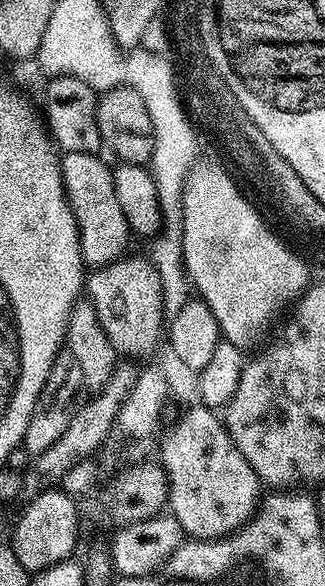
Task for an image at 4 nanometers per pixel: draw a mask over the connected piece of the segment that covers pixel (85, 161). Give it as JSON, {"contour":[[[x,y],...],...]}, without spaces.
{"contour":[[[65,153],[61,156],[62,185],[66,190],[66,200],[78,226],[80,253],[87,268],[107,267],[127,254],[126,246],[132,240],[128,220],[120,209],[116,197],[114,172],[111,164],[102,160],[101,154]]]}

